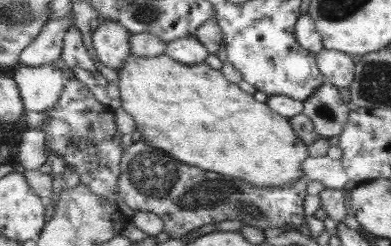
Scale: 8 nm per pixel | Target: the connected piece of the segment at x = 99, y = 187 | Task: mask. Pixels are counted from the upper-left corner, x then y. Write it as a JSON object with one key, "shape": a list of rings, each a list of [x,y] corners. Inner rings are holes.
{"shape":[[[72,79],[66,85],[66,91],[60,103],[47,111],[48,119],[42,130],[48,133],[46,149],[58,152],[66,165],[76,166],[82,182],[86,182],[94,193],[117,202],[114,198],[116,187],[121,180],[121,165],[124,159],[122,130],[116,125],[114,113],[110,115],[108,107],[96,99],[94,92],[80,79]],[[112,133],[112,135],[110,135]]]}

